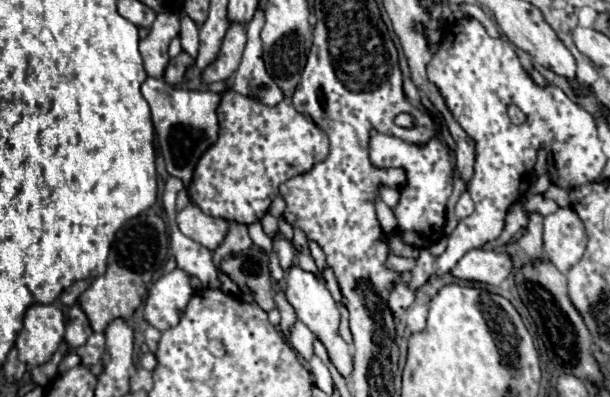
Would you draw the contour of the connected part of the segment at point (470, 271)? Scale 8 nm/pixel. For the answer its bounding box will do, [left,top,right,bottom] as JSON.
[452,250,512,286]

